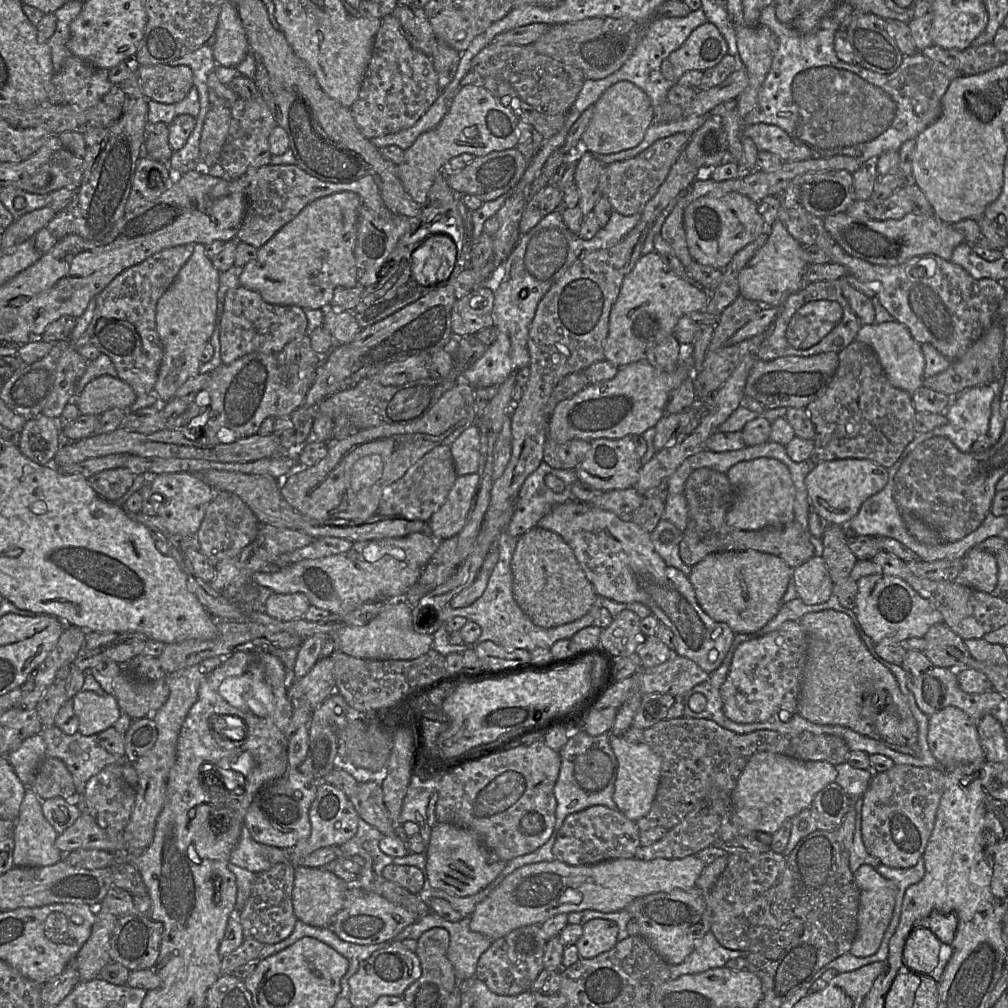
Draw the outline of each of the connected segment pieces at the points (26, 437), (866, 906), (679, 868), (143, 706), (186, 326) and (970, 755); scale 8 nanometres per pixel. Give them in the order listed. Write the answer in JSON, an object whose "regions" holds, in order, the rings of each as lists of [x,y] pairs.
{"regions":[[[[40,414],[28,420],[20,434],[18,448],[24,456],[40,465],[52,465],[63,443],[59,420]]],[[[861,865],[854,873],[854,877],[860,890],[860,904],[857,933],[850,952],[856,957],[867,957],[875,954],[881,945],[884,933],[892,918],[897,886],[893,881],[882,877],[870,865]]],[[[696,855],[681,859],[656,858],[650,861],[635,857],[620,858],[579,866],[568,865],[557,859],[528,864],[508,875],[476,905],[470,916],[470,929],[495,941],[517,928],[541,925],[557,914],[583,910],[603,913],[622,911],[642,896],[696,887],[696,881],[705,866]]],[[[124,669],[115,678],[113,684],[113,695],[116,697],[122,713],[128,714],[133,720],[151,717],[168,700],[170,694],[167,676],[154,681],[140,680],[130,675]]],[[[195,244],[191,257],[180,269],[168,290],[158,300],[156,306],[156,327],[163,347],[163,359],[152,393],[158,396],[162,404],[170,401],[176,391],[187,380],[199,374],[202,364],[200,362],[202,351],[216,327],[219,278],[220,272],[213,266],[212,260],[206,255],[205,246],[203,244]]],[[[948,706],[929,716],[927,742],[932,755],[943,770],[985,759],[976,722],[957,707]]]]}

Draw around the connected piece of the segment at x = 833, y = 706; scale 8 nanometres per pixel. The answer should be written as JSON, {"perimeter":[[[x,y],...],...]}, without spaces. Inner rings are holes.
{"perimeter":[[[821,610],[799,619],[808,641],[808,654],[798,695],[797,713],[820,725],[840,725],[909,755],[918,754],[918,725],[892,672],[875,659],[860,638],[851,618],[836,610]]]}

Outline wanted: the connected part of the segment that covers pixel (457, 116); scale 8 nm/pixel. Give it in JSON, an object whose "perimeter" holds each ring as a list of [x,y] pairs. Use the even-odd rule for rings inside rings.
{"perimeter":[[[483,85],[461,86],[451,106],[432,130],[422,133],[412,146],[404,150],[404,160],[397,165],[397,174],[412,199],[423,205],[435,176],[451,158],[464,153],[474,157],[515,148],[518,143],[518,116]]]}

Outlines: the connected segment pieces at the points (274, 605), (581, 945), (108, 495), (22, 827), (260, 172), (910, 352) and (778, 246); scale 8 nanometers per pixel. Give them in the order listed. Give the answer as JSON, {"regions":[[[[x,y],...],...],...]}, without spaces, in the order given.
{"regions":[[[[272,593],[266,601],[265,613],[280,621],[290,621],[302,618],[309,607],[309,599],[304,593]]],[[[592,919],[583,925],[583,934],[576,942],[580,958],[594,958],[611,950],[617,943],[618,925],[607,919]]],[[[125,467],[103,470],[88,478],[95,492],[108,502],[118,502],[130,489],[135,475]]],[[[32,786],[26,789],[13,832],[14,866],[44,867],[63,859],[55,846],[59,834],[44,816],[43,801]]],[[[269,164],[251,169],[241,177],[221,181],[212,188],[210,197],[218,199],[232,193],[243,193],[245,195],[247,200],[246,212],[236,239],[259,249],[308,204],[319,198],[342,191],[358,194],[362,199],[363,206],[380,218],[390,218],[394,215],[385,206],[378,186],[371,175],[365,175],[349,183],[332,183],[311,176],[298,165]]],[[[895,320],[880,324],[862,325],[855,340],[869,345],[874,350],[892,386],[904,390],[910,395],[922,386],[925,360],[921,344],[913,339],[904,324]]],[[[777,219],[769,227],[767,242],[739,273],[740,295],[762,306],[780,308],[789,295],[798,292],[805,285],[804,275],[808,265],[804,259],[803,246]]]]}

